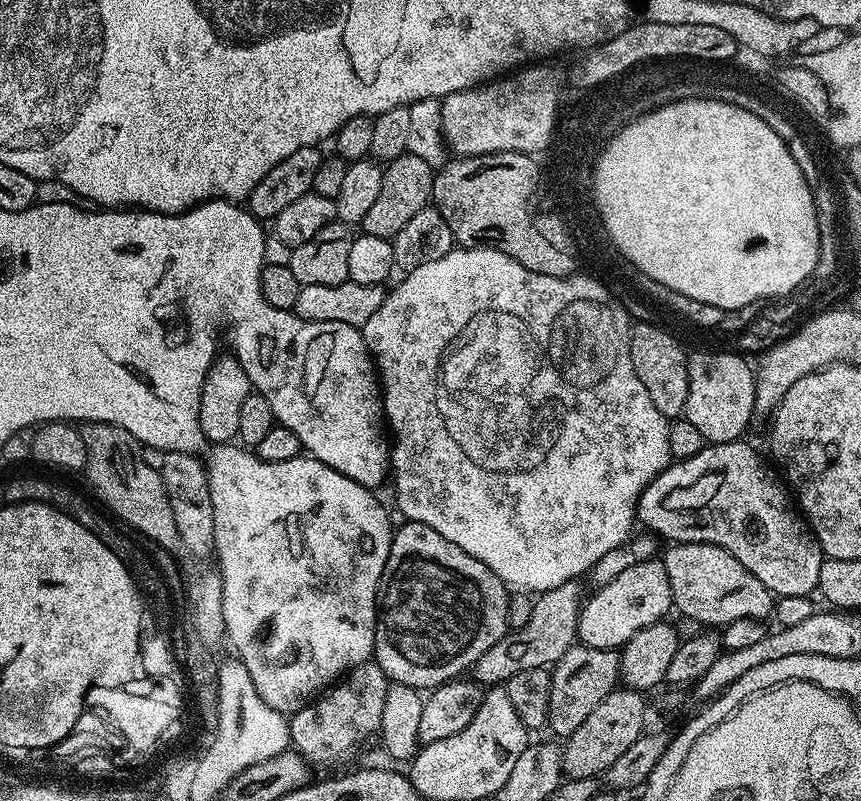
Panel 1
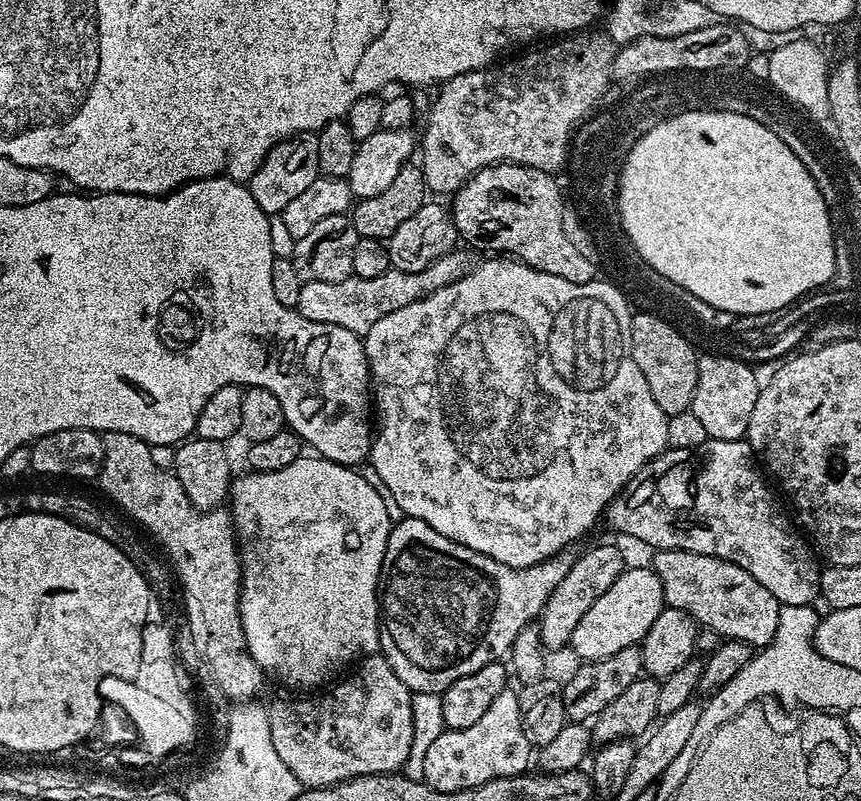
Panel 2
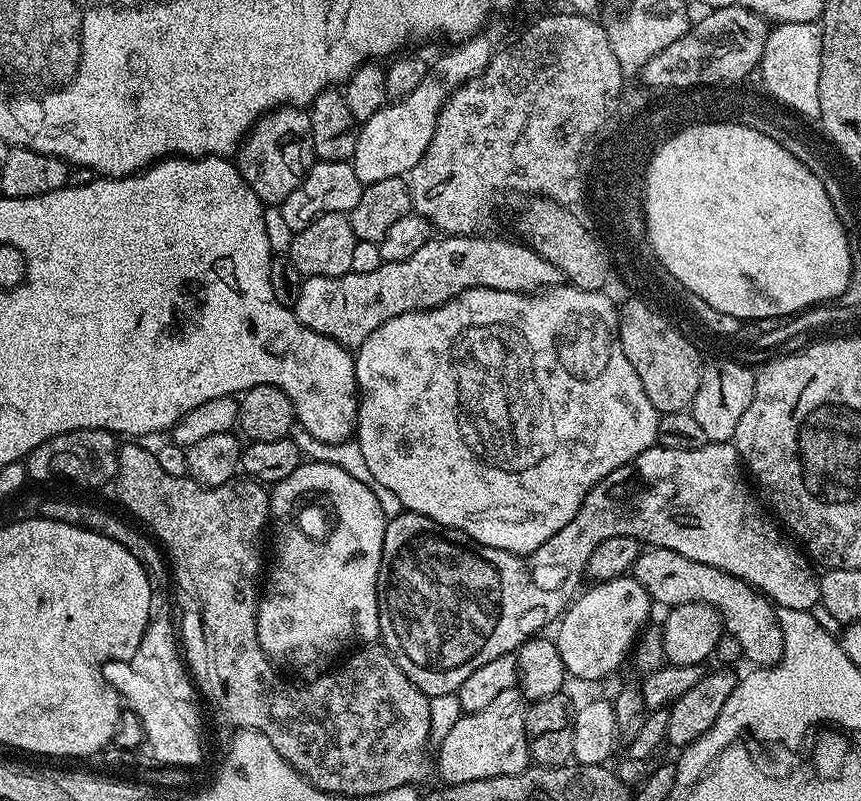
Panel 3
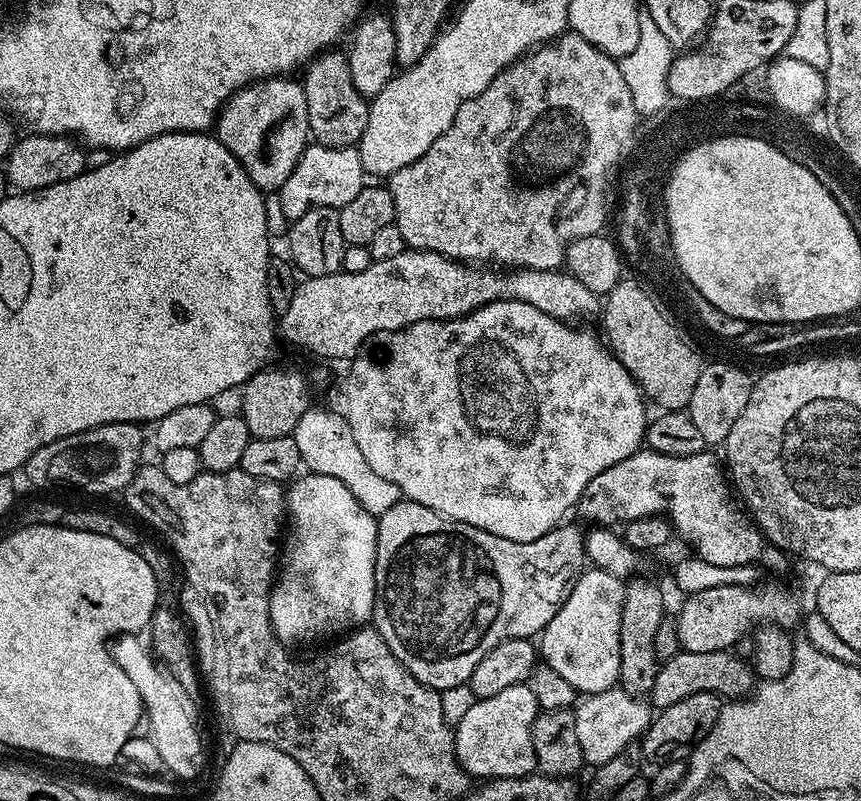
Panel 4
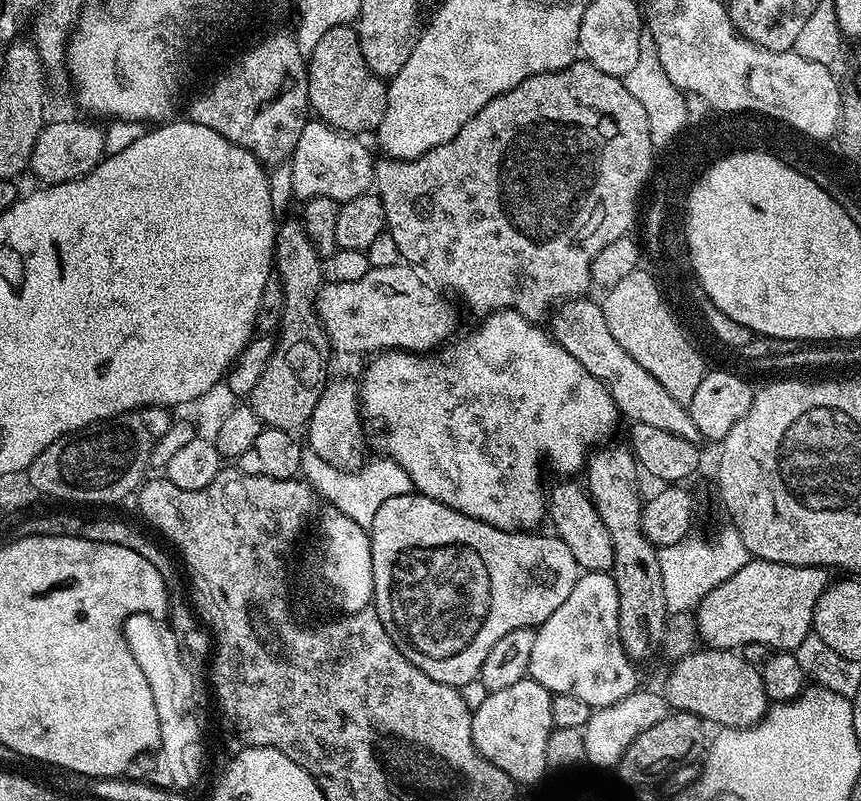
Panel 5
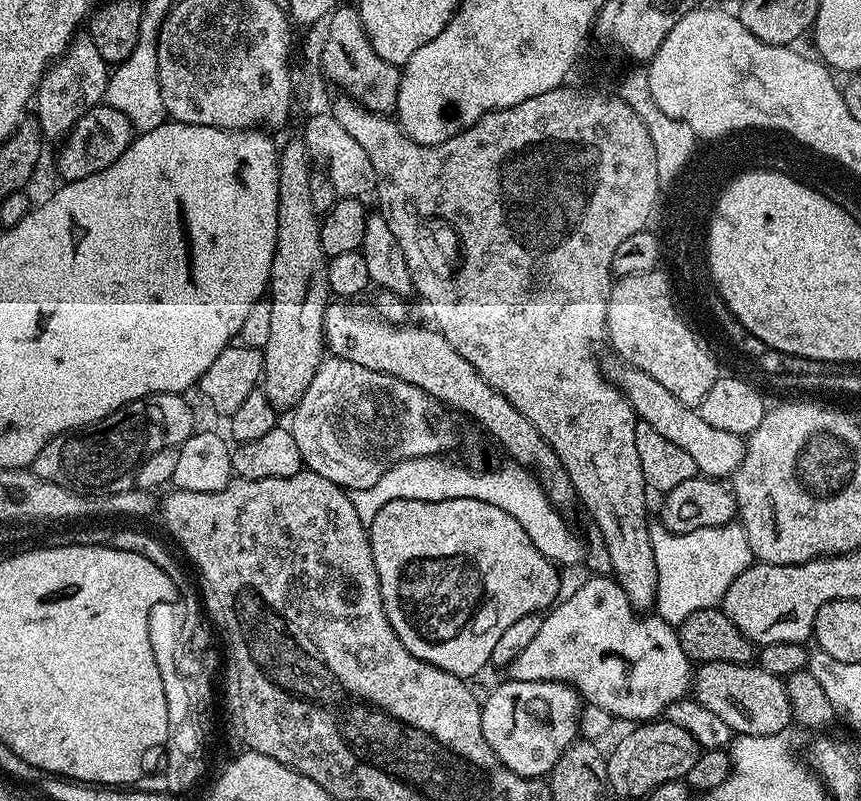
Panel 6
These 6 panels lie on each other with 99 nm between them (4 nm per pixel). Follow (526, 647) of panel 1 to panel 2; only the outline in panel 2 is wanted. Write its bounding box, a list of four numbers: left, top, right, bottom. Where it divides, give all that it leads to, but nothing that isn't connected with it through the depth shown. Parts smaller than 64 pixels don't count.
[538,544,625,653]

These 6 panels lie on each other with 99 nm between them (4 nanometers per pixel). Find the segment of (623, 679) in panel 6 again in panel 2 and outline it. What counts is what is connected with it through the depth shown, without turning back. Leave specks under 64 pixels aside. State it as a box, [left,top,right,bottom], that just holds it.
[571,566,665,661]

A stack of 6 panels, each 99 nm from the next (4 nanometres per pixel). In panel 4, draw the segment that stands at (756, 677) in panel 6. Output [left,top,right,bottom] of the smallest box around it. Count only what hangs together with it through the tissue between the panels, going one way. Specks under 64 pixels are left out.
[650,650,754,710]

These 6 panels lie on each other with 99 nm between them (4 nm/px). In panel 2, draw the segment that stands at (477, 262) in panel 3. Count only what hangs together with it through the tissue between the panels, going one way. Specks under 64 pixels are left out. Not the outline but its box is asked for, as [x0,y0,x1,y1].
[295,251,470,338]

